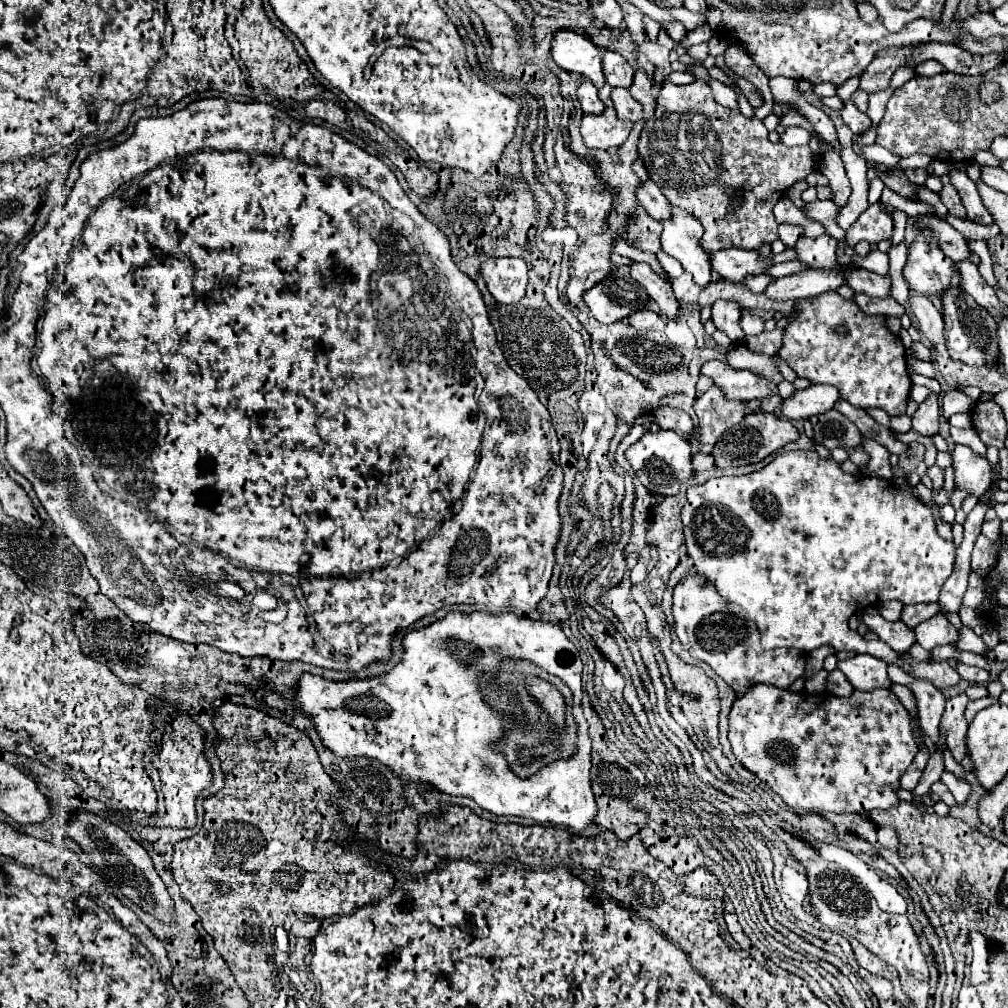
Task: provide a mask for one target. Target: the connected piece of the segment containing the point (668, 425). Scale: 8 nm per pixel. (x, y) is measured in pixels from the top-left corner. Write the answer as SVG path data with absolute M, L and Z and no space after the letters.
M658 407L650 411L654 423L658 423L662 429L672 429L682 437L690 437L694 433L694 423L688 413L672 407Z

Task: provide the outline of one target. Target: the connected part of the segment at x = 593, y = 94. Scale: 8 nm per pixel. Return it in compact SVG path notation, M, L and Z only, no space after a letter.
M584 81L578 89L578 99L580 99L580 105L584 109L584 113L594 113L594 115L600 115L606 105L600 101L598 97L598 89L594 87L594 83L590 81Z

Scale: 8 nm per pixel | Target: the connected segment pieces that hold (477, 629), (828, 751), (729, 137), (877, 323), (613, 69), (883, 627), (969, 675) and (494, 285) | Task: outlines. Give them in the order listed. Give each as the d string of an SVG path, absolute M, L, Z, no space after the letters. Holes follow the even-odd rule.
M450 611L444 619L434 621L424 629L414 629L402 639L402 661L394 665L386 675L368 677L368 679L346 679L346 681L328 681L320 675L302 673L296 683L296 703L298 711L302 711L314 725L316 733L322 739L322 745L330 749L336 757L374 757L384 763L398 779L408 785L416 783L422 789L436 789L444 795L462 795L474 799L482 809L488 809L494 815L518 815L518 817L534 817L534 821L550 821L554 825L564 825L572 829L586 829L592 825L598 807L594 801L592 785L590 785L590 767L592 767L592 739L588 733L588 723L582 713L582 659L578 649L570 643L558 623L524 619L516 613L500 613L492 615L486 611ZM446 637L458 637L464 643L482 651L482 657L468 667L464 661L454 659L448 653ZM500 657L522 657L534 661L538 667L544 667L548 673L560 677L574 693L574 719L578 723L578 753L568 761L554 761L552 765L540 769L530 779L516 777L502 753L492 749L492 743L498 741L506 725L504 717L496 713L492 707L484 703L484 693L480 691L482 679L476 675L478 671L492 673L500 667Z
M756 683L748 689L748 693L734 701L728 739L734 755L746 769L768 783L772 791L784 799L784 803L788 793L788 805L792 809L808 813L864 813L870 809L896 807L900 803L896 795L900 789L900 777L918 751L910 731L910 715L890 689L854 689L850 697L834 697Z
M700 79L694 81L694 83L690 83L690 85L664 83L664 87L662 87L662 91L660 91L660 97L658 97L658 107L656 107L654 115L644 123L644 129L642 129L642 133L640 133L640 139L638 139L638 157L642 159L642 163L644 163L644 167L646 167L648 175L650 175L650 179L652 179L654 183L658 183L658 187L662 187L662 193L668 197L670 205L676 205L676 207L682 207L682 209L690 211L690 213L702 223L702 227L704 227L704 237L702 237L700 243L702 243L702 247L704 247L706 251L720 251L720 249L730 249L730 247L760 249L762 243L772 243L772 241L778 237L778 223L776 223L776 219L774 219L774 215L772 215L772 207L774 207L774 205L778 203L778 199L788 191L790 185L794 185L794 183L800 181L800 179L806 179L806 175L812 173L812 165L814 165L814 157L812 157L812 153L810 153L808 147L792 147L792 149L786 149L786 147L780 147L780 145L770 143L770 141L768 141L768 131L766 131L766 127L764 127L762 121L758 121L758 119L748 119L748 117L744 117L740 111L732 111L732 109L726 109L726 107L722 107L720 103L716 103L714 97L712 97L710 87L706 85L706 81L700 81ZM676 147L680 147L682 153L676 153ZM736 191L742 191L742 201L744 201L744 205L738 207L738 209L734 209L734 211L730 211L728 205L730 205L730 201L734 199L734 193L736 193Z
M826 291L814 299L798 299L794 311L796 311L796 317L784 329L784 345L778 351L778 355L796 371L798 377L806 377L812 385L826 383L826 385L838 387L842 399L846 399L854 407L860 407L860 409L878 407L878 409L884 409L888 415L906 413L906 401L912 387L912 381L906 369L906 349L900 337L888 331L882 315L872 317L862 313L852 299L840 297L836 291ZM836 325L846 325L848 335L846 337L836 335L834 333Z
M606 51L602 57L602 63L604 63L604 75L606 75L608 85L630 87L630 83L634 79L634 69L622 55L618 55L614 51Z
M872 607L862 613L862 621L878 635L878 639L882 639L886 645L890 645L898 653L908 653L908 649L916 643L914 631L910 627L902 625L902 621L896 621L896 623L886 621Z
M958 663L956 667L958 675L970 683L988 683L990 681L990 673L980 669L980 667L970 667L970 665L964 665L964 663Z
M488 259L482 263L482 279L498 303L518 303L528 285L528 267L522 259Z

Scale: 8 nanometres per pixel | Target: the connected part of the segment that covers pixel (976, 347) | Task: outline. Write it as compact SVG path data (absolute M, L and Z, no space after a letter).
M952 287L942 295L942 315L944 315L944 339L946 347L952 359L958 359L966 365L982 367L986 363L996 363L1000 359L998 351L998 327L996 321L990 317L990 313L974 303L966 291L960 287Z

